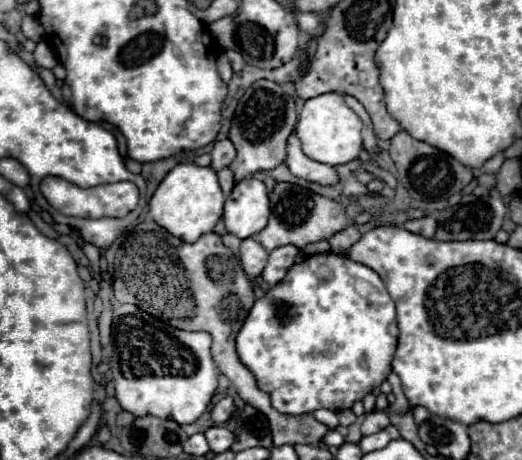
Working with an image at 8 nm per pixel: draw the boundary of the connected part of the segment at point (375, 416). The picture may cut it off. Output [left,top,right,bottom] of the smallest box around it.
[361,411,389,435]

